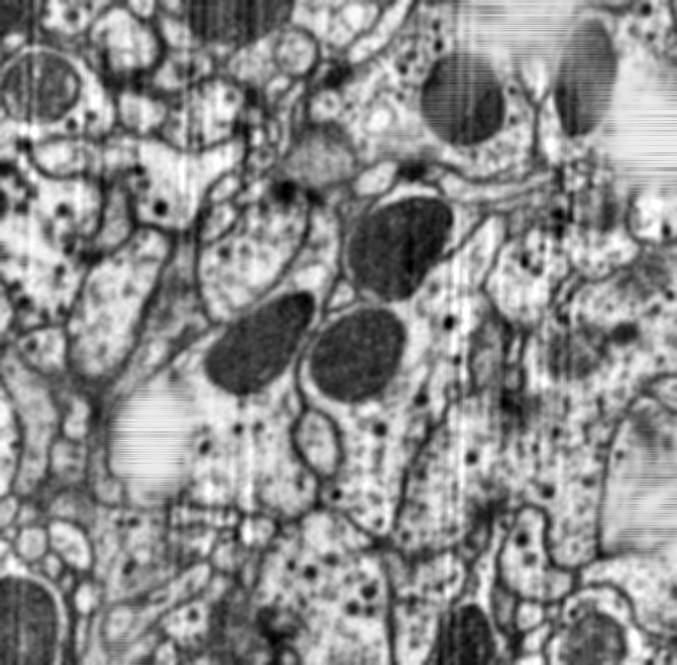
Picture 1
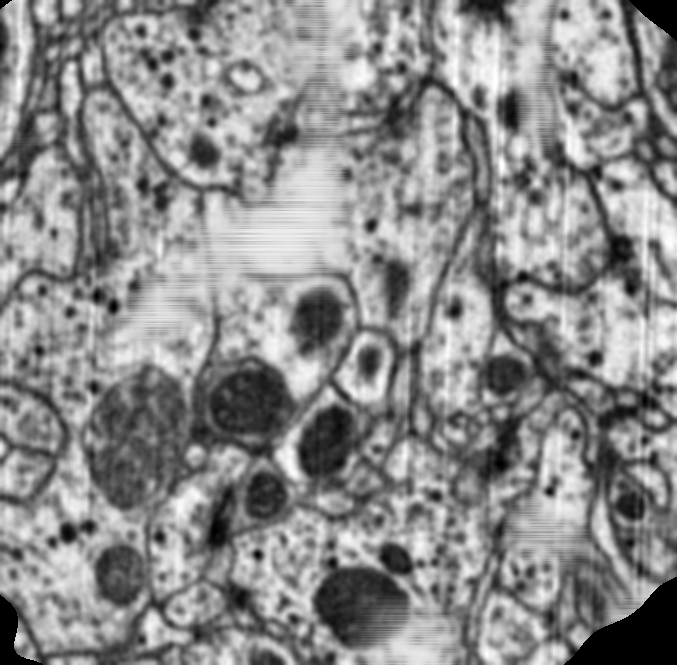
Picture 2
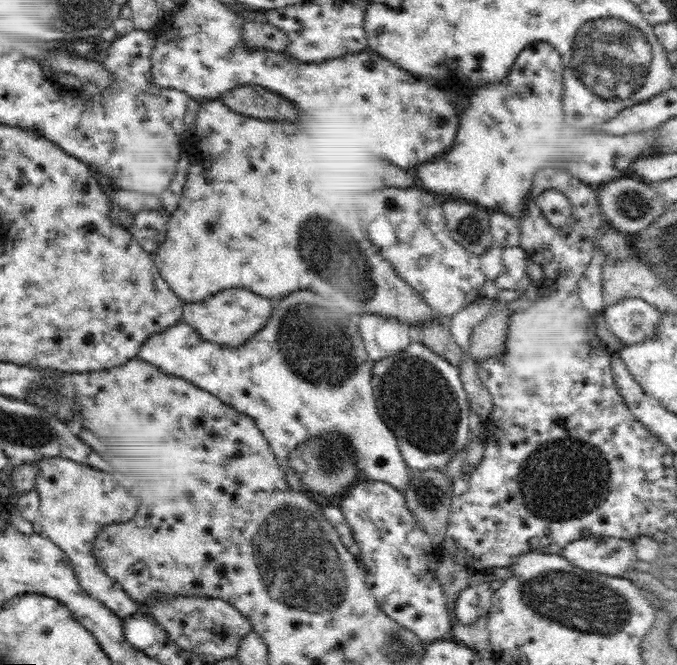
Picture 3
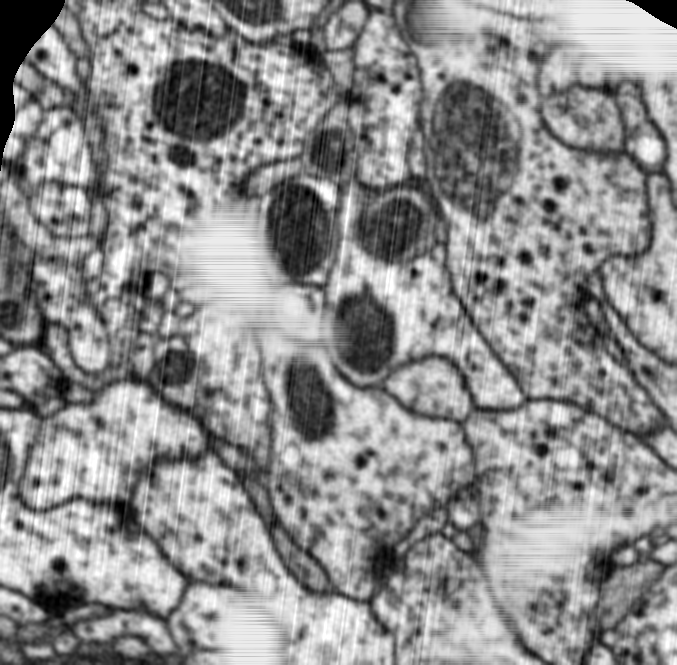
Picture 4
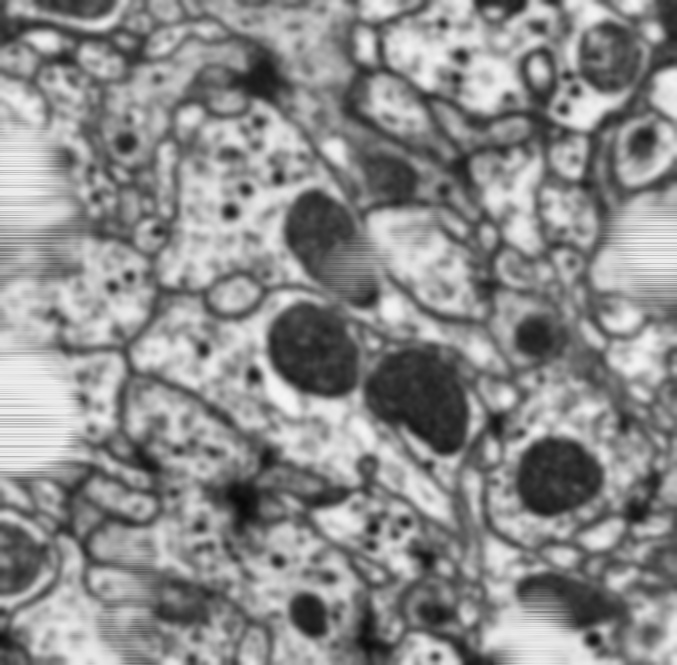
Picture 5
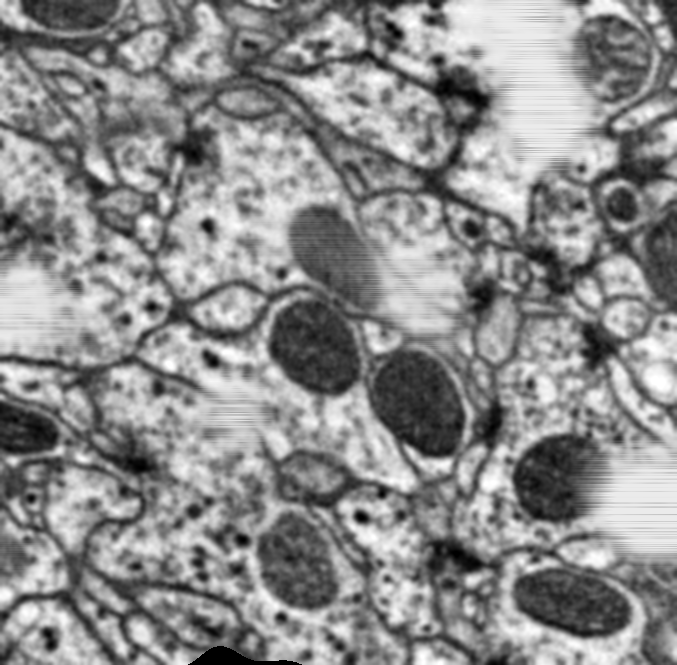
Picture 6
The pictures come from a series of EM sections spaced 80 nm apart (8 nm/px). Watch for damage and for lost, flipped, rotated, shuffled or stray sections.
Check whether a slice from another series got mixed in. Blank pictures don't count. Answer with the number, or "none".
none

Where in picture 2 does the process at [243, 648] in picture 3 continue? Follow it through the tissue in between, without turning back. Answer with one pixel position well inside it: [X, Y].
[18, 478]

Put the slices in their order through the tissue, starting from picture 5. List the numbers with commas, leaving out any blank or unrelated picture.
5, 1, 6, 3, 4, 2

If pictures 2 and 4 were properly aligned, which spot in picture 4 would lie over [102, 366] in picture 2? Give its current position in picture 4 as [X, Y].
[534, 196]

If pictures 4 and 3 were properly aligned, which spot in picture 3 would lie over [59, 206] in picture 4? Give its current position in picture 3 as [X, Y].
[645, 324]

